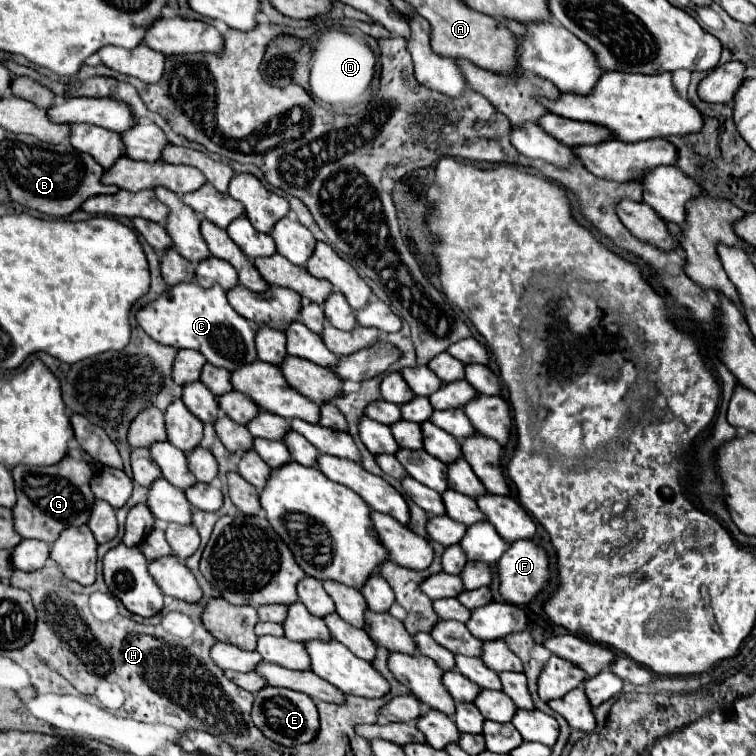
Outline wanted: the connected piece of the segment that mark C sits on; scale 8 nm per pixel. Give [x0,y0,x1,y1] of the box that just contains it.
[136,282,256,372]

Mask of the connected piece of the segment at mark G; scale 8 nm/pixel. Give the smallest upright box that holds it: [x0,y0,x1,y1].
[12,454,94,544]

